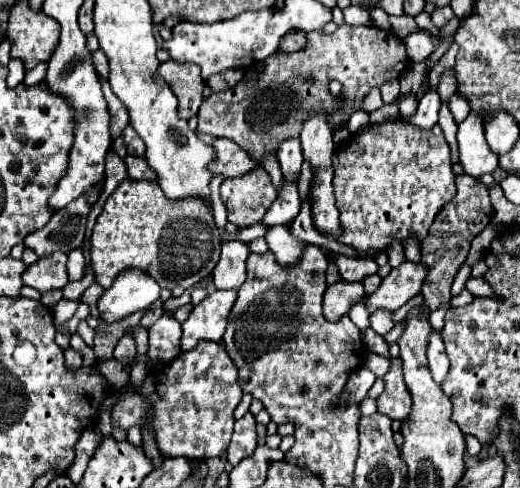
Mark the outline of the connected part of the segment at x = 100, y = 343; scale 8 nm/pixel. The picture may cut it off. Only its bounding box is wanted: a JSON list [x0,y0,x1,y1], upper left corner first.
[94,311,145,361]

